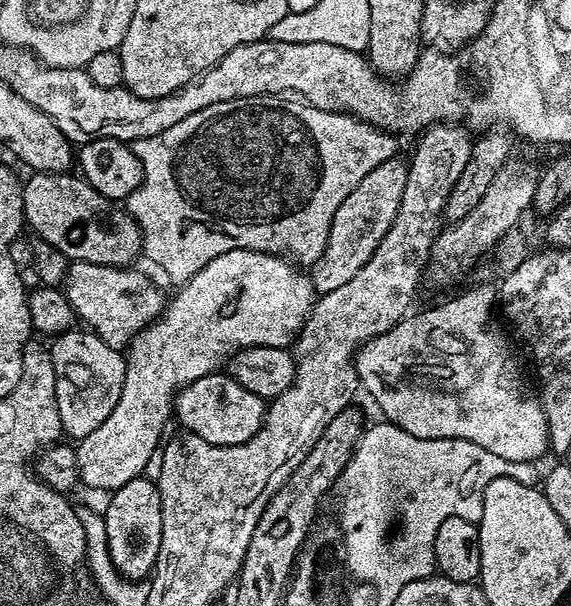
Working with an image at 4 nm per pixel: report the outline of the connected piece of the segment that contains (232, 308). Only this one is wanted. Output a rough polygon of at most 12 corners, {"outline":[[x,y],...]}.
{"outline":[[263,251],[213,257],[126,348],[117,409],[78,440],[112,493],[173,396],[244,347],[294,344],[317,292]]}

